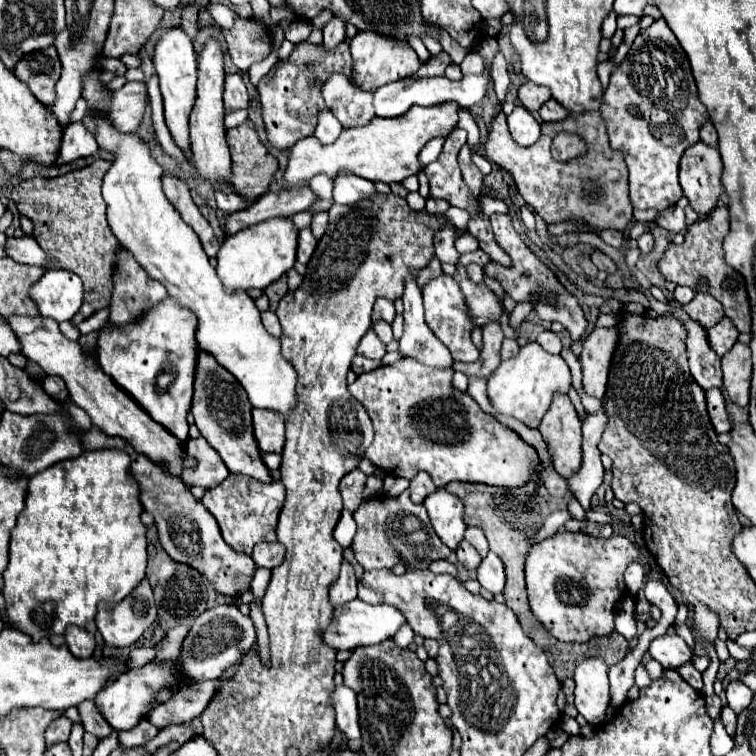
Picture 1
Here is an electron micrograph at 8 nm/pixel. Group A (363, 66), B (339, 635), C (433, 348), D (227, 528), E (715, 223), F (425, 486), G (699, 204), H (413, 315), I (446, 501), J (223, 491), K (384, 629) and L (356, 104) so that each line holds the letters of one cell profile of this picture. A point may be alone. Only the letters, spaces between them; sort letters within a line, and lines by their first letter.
A
B K
C H
D J
E
F
G
I
L

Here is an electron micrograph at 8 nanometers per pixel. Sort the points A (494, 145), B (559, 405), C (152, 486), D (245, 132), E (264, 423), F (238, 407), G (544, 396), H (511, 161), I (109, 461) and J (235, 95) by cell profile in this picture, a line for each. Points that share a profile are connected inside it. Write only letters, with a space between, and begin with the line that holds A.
A H
B
C
D
E
F
G
I
J

